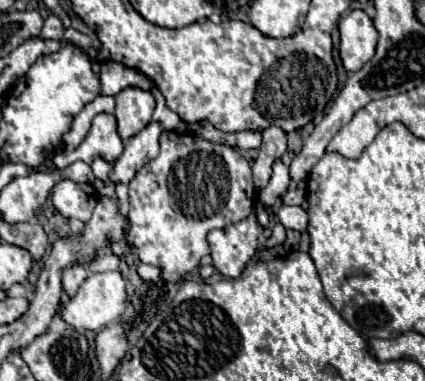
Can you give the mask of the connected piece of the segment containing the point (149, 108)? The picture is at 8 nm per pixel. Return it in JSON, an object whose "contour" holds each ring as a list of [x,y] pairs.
{"contour":[[[126,88],[116,96],[116,120],[122,140],[136,136],[150,120],[154,112],[154,98],[140,88]]]}

